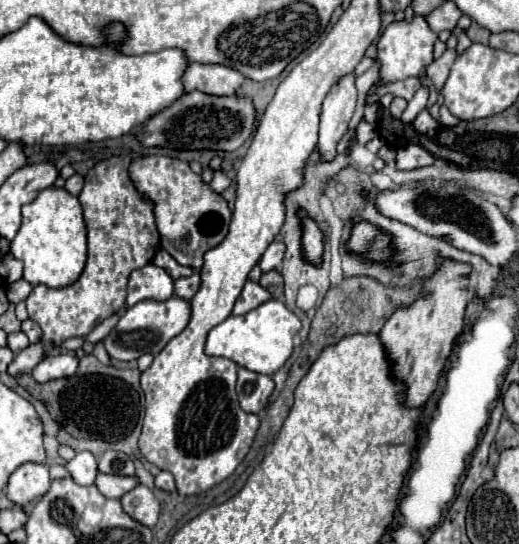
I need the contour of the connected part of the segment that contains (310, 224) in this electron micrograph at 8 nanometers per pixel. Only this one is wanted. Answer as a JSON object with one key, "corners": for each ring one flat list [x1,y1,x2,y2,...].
{"corners":[[302,214,302,226,304,226,304,234,302,234,304,258,312,264,318,264,322,258,322,250,324,250,324,236,322,236,318,224,314,220,310,220,306,214]]}

